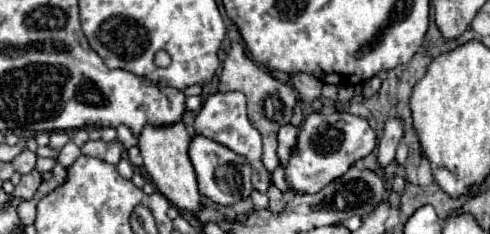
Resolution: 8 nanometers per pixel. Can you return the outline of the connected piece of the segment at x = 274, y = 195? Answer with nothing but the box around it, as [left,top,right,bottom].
[265,184,285,214]

